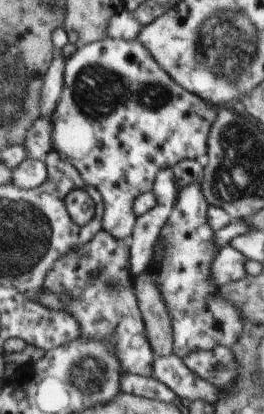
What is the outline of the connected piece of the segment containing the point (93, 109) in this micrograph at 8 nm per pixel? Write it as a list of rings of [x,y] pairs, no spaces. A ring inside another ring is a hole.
[[[110,37],[77,49],[73,52],[73,56],[66,59],[64,91],[56,107],[57,112],[53,115],[55,122],[65,118],[81,120],[85,116],[85,120],[91,124],[95,132],[99,144],[97,146],[99,158],[75,166],[83,174],[84,180],[100,192],[103,198],[102,229],[117,237],[117,240],[128,240],[132,236],[137,218],[135,201],[141,195],[152,191],[161,168],[173,169],[173,166],[181,160],[194,160],[207,153],[209,132],[217,117],[215,108],[207,106],[199,96],[185,92],[185,88],[181,88],[173,81],[169,74],[157,65],[155,58],[139,40]],[[133,88],[139,90],[139,96],[129,100],[129,92]]]

